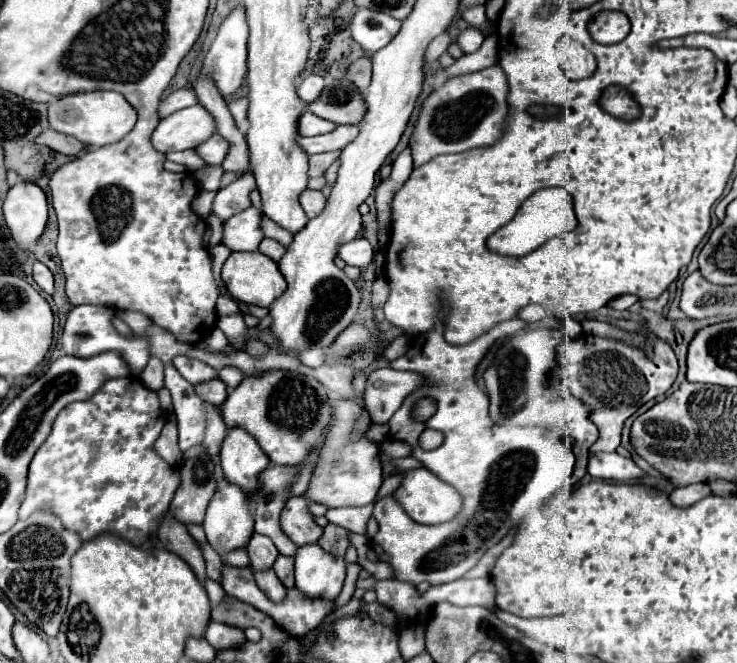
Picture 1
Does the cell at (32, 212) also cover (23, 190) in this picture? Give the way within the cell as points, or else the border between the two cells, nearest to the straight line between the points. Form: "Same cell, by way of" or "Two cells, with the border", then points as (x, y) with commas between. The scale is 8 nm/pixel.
Same cell, by way of (24, 203)

